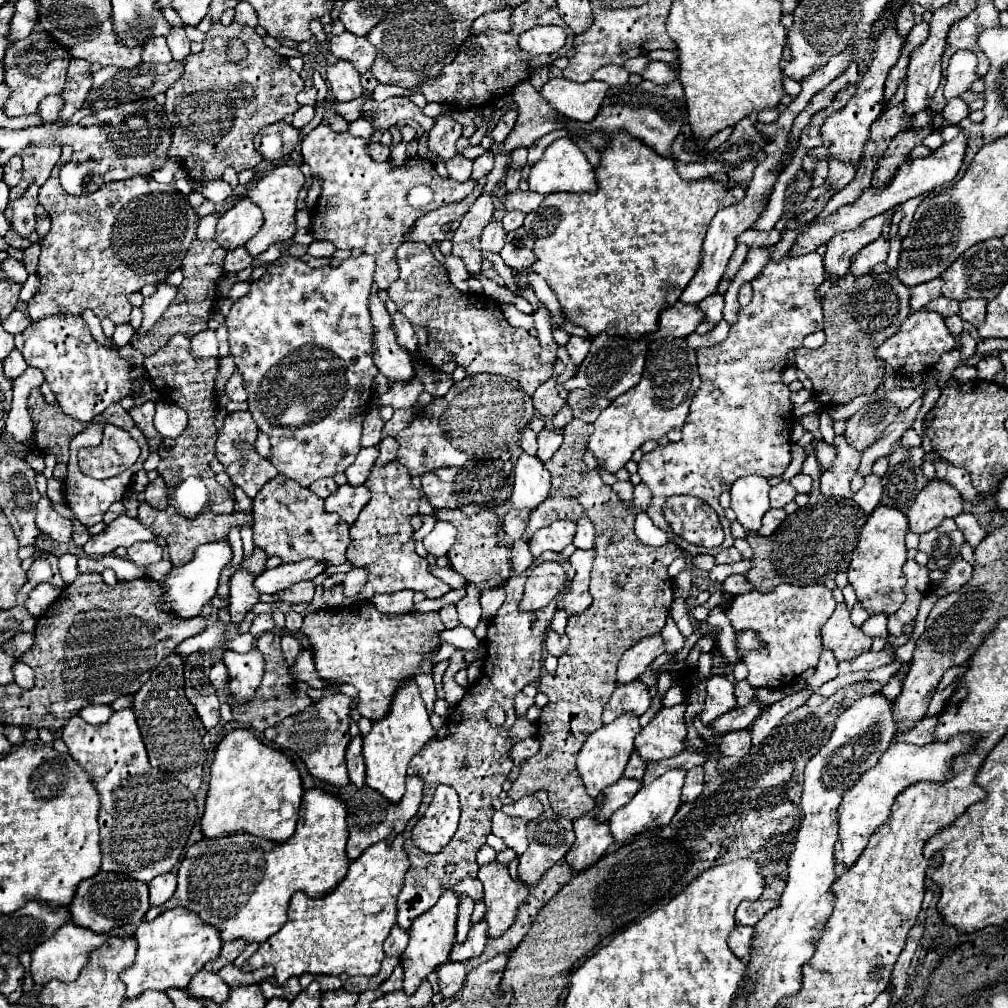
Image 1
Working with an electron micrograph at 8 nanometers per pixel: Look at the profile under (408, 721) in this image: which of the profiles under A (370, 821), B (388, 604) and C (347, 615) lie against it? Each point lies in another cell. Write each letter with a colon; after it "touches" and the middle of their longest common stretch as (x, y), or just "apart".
A: touches (383, 795)
B: apart
C: touches (391, 699)

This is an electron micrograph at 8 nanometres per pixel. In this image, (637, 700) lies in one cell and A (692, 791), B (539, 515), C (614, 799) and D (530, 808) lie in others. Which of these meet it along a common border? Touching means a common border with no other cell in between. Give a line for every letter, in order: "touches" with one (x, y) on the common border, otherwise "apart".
A: apart
B: touches (606, 704)
C: apart
D: apart

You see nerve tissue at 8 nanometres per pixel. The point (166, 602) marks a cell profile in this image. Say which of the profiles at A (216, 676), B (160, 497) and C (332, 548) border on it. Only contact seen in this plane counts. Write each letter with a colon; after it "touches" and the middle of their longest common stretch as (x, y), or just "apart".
A: apart
B: apart
C: apart

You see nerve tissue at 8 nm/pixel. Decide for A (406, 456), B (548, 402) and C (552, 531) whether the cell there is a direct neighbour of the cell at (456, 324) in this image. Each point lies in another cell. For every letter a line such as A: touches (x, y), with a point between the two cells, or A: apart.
A: touches (506, 377)
B: touches (544, 381)
C: apart

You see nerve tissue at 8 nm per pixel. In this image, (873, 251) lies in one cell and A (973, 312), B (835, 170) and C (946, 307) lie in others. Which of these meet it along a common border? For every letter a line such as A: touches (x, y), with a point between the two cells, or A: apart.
A: apart
B: apart
C: apart

